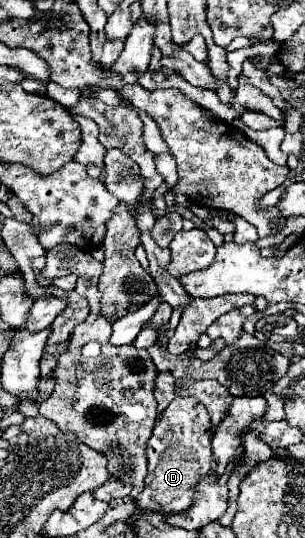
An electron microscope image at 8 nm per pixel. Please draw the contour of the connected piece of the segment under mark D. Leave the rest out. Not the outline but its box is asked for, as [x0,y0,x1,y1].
[135,397,213,513]

